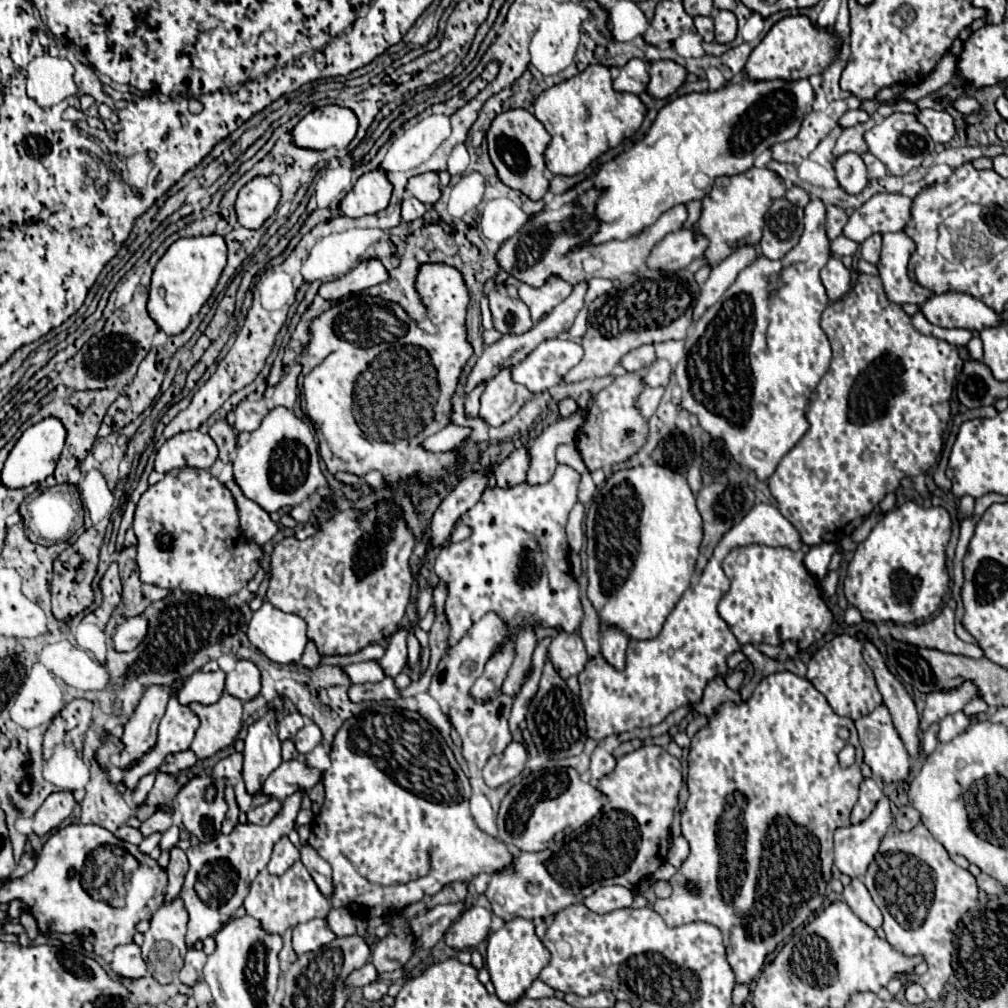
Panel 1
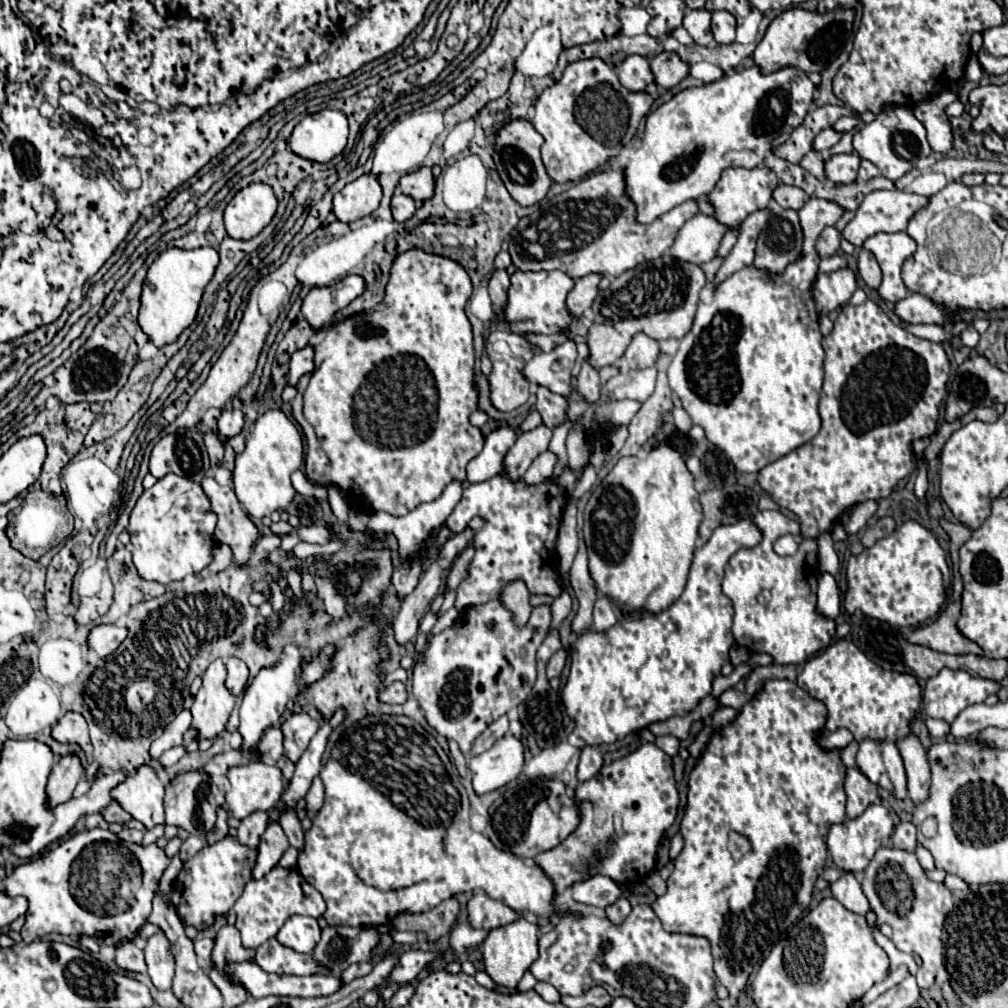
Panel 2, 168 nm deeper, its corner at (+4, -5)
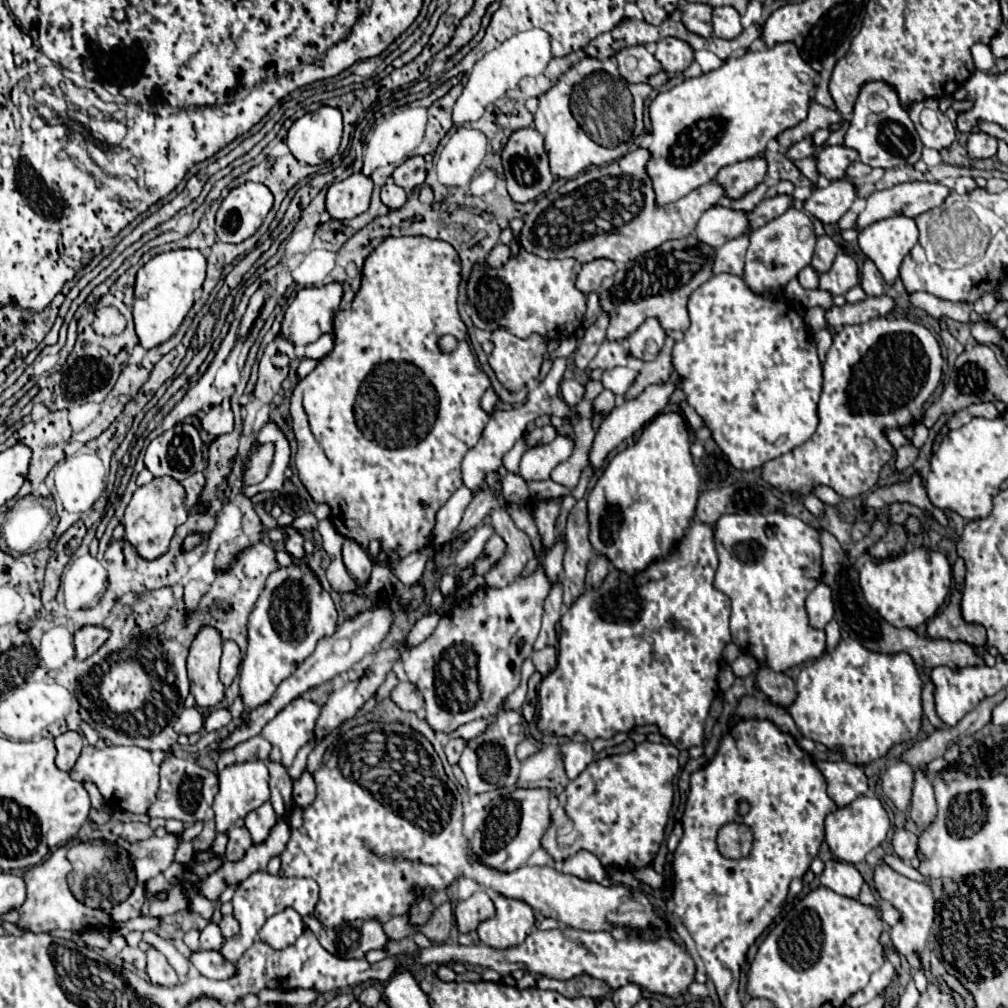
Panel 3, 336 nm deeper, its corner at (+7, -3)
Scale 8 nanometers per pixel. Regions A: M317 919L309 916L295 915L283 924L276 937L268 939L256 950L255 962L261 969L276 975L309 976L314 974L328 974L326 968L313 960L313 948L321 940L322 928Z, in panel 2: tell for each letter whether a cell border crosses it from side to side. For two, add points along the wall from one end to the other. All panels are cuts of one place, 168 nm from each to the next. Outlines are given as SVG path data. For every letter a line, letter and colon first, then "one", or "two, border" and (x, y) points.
A: two, border (275, 938), (293, 950), (301, 953), (309, 952), (311, 954)

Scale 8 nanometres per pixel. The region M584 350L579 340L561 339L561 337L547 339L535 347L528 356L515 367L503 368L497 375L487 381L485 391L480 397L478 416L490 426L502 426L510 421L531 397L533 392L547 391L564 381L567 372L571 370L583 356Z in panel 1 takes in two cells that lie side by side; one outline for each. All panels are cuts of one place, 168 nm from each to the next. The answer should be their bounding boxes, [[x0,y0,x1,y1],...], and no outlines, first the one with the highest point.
[[512,339,583,393],[478,367,529,426]]

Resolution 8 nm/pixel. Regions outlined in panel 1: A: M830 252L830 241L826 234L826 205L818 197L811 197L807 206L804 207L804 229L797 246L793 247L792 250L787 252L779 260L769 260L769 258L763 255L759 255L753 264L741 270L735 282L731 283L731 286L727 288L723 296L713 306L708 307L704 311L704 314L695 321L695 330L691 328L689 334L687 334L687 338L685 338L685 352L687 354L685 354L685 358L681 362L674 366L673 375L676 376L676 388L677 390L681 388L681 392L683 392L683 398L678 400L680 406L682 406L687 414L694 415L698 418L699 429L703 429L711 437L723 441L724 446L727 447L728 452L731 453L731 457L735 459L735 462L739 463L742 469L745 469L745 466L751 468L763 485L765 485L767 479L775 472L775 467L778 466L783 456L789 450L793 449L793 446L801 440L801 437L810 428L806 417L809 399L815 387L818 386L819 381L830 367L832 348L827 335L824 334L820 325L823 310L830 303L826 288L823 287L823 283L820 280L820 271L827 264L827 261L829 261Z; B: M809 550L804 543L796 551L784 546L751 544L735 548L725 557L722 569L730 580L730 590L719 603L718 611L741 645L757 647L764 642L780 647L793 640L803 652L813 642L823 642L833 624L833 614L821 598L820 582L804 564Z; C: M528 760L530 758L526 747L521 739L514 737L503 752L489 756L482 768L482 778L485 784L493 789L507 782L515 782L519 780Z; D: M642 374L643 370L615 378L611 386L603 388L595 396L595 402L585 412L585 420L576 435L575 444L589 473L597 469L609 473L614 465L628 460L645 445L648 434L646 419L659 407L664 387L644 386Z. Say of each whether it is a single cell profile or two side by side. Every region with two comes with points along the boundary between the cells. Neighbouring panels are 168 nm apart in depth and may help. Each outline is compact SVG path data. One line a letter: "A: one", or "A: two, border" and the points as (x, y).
A: one
B: one
C: one
D: two, border (645, 386), (634, 399), (635, 408), (645, 419)

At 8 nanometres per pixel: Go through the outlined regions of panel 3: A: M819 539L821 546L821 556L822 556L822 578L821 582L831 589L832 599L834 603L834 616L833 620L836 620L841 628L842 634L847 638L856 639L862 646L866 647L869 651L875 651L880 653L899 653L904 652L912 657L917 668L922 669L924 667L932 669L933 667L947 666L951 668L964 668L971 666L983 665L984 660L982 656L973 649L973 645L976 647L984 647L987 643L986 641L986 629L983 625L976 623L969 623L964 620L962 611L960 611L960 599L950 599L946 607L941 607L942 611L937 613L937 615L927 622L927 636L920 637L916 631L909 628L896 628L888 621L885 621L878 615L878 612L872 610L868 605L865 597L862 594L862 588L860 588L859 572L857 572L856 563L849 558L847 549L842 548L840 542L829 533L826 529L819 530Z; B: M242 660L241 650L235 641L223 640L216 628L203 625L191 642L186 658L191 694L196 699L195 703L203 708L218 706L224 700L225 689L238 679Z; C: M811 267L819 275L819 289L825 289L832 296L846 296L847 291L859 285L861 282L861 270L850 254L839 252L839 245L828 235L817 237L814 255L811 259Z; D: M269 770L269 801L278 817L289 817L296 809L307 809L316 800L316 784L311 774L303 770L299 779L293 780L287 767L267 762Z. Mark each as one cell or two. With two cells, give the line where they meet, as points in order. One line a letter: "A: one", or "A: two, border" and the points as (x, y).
A: two, border (926, 636), (963, 640), (971, 646)
B: two, border (223, 640), (218, 677), (225, 688)
C: two, border (838, 251), (831, 266), (819, 276)
D: two, border (293, 780), (291, 782), (293, 810)

